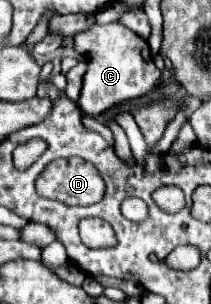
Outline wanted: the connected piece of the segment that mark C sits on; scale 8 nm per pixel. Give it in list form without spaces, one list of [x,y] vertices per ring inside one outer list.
[[[95,23],[89,31],[77,33],[75,51],[87,61],[79,107],[89,117],[97,117],[125,101],[141,99],[161,85],[161,71],[153,63],[149,43],[121,23]]]

